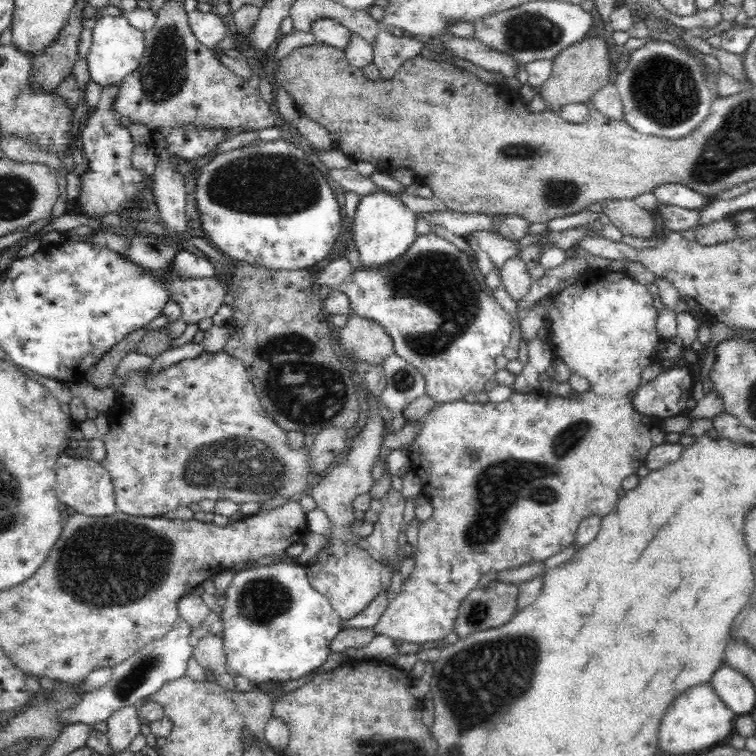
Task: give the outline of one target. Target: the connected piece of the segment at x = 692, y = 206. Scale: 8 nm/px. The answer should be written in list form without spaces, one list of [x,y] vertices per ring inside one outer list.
[[[664,184],[658,186],[656,190],[652,190],[658,198],[660,204],[668,204],[668,206],[680,206],[684,210],[696,210],[702,212],[708,204],[710,198],[704,194],[698,194],[696,190],[682,186],[682,184]]]

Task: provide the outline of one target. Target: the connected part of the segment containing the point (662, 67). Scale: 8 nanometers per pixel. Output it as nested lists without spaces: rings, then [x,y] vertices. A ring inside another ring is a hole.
[[[654,36],[648,40],[646,46],[630,52],[628,56],[630,56],[628,66],[624,72],[620,72],[616,80],[624,104],[624,120],[628,126],[638,130],[640,134],[650,134],[660,138],[684,138],[686,134],[696,130],[700,122],[704,122],[704,118],[708,118],[708,114],[712,112],[714,96],[706,82],[702,64],[696,58],[692,58],[690,54],[686,54],[684,50],[676,48],[666,40],[656,40]]]

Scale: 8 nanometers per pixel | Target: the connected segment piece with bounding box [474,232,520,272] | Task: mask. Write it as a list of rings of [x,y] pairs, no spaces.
[[[474,232],[476,234],[476,240],[480,244],[480,248],[484,252],[488,252],[492,264],[496,266],[496,270],[500,272],[500,268],[504,266],[504,262],[512,260],[512,258],[518,258],[518,252],[520,252],[520,240],[510,240],[510,238],[504,238],[500,234],[494,234],[494,232]]]

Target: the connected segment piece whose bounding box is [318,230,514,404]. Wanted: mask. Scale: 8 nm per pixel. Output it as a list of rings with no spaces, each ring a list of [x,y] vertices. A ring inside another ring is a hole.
[[[432,230],[418,236],[412,246],[398,260],[384,268],[374,266],[352,266],[346,256],[336,254],[330,266],[322,272],[318,284],[330,284],[332,290],[344,292],[350,302],[350,312],[362,320],[380,324],[394,344],[394,354],[408,360],[426,380],[426,394],[442,402],[464,400],[470,392],[484,392],[488,380],[496,378],[496,358],[504,354],[514,334],[514,316],[508,314],[494,296],[482,290],[476,274],[476,260],[456,248],[446,238],[436,236]]]

